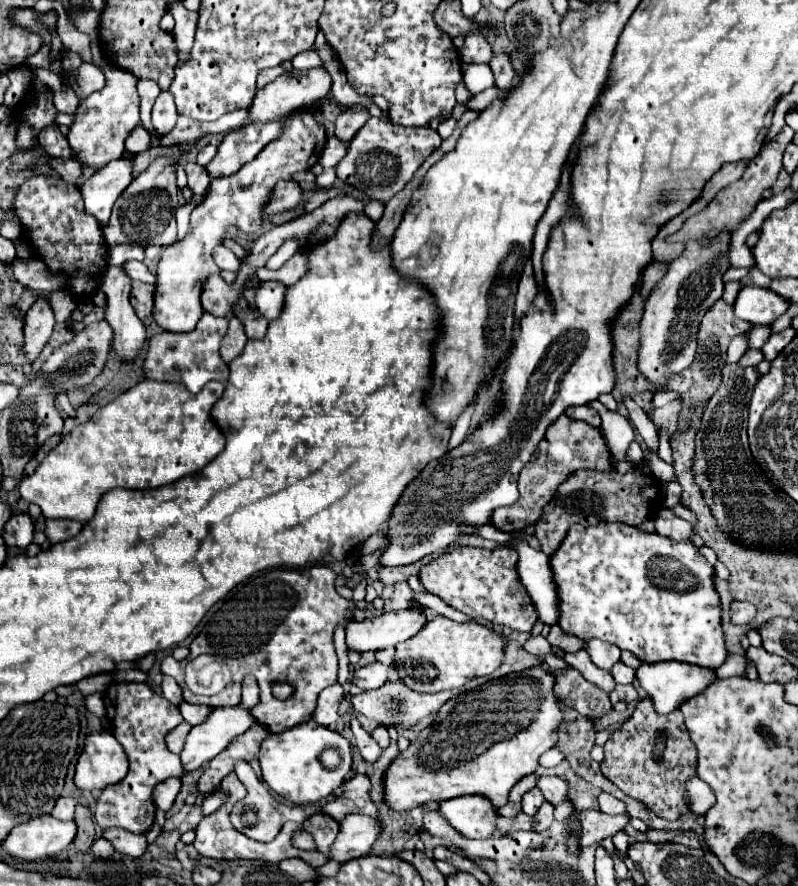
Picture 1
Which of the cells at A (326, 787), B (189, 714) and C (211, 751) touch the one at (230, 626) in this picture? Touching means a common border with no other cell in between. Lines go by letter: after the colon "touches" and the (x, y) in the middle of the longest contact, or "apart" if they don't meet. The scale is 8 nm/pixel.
A: touches (292, 726)
B: touches (198, 703)
C: touches (240, 697)

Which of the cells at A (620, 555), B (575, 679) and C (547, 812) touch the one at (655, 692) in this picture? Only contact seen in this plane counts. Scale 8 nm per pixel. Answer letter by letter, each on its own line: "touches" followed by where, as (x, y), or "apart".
A: touches (680, 661)
B: apart
C: apart

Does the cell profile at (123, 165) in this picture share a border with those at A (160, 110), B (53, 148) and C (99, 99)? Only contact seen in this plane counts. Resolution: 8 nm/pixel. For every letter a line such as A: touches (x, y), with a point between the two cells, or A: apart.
A: apart
B: apart
C: touches (110, 162)

